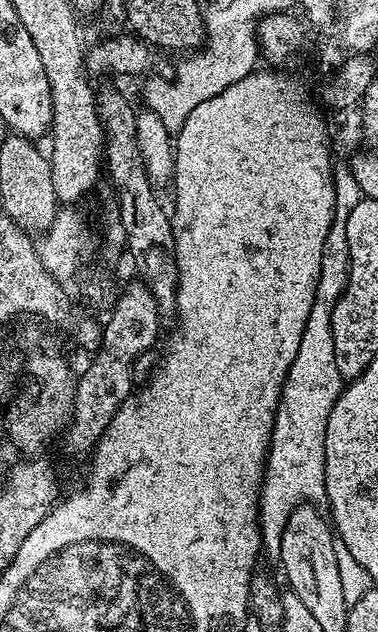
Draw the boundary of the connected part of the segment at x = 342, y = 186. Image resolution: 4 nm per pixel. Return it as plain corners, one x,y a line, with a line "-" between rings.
337,169
334,174
334,220
330,224
330,232
326,232
326,244
322,244
322,266
318,276
318,288
314,296
314,308
310,308
310,316
306,316
306,328
302,332
302,341
298,344
298,356
294,356
294,364
290,364
284,387
280,393
280,402
276,406
276,419
272,436
268,439
268,459
264,462
264,479
260,485
260,540
263,553
269,554
272,560
279,559
282,546
283,529
287,518
304,503
320,504
324,496
324,437
326,436
326,420
330,420
330,412
338,400
342,389
342,379
338,372
338,364
334,364
334,332
332,331
332,309
348,283
350,272
350,243
346,240
346,220
350,212
362,200
358,184
354,180
351,169

